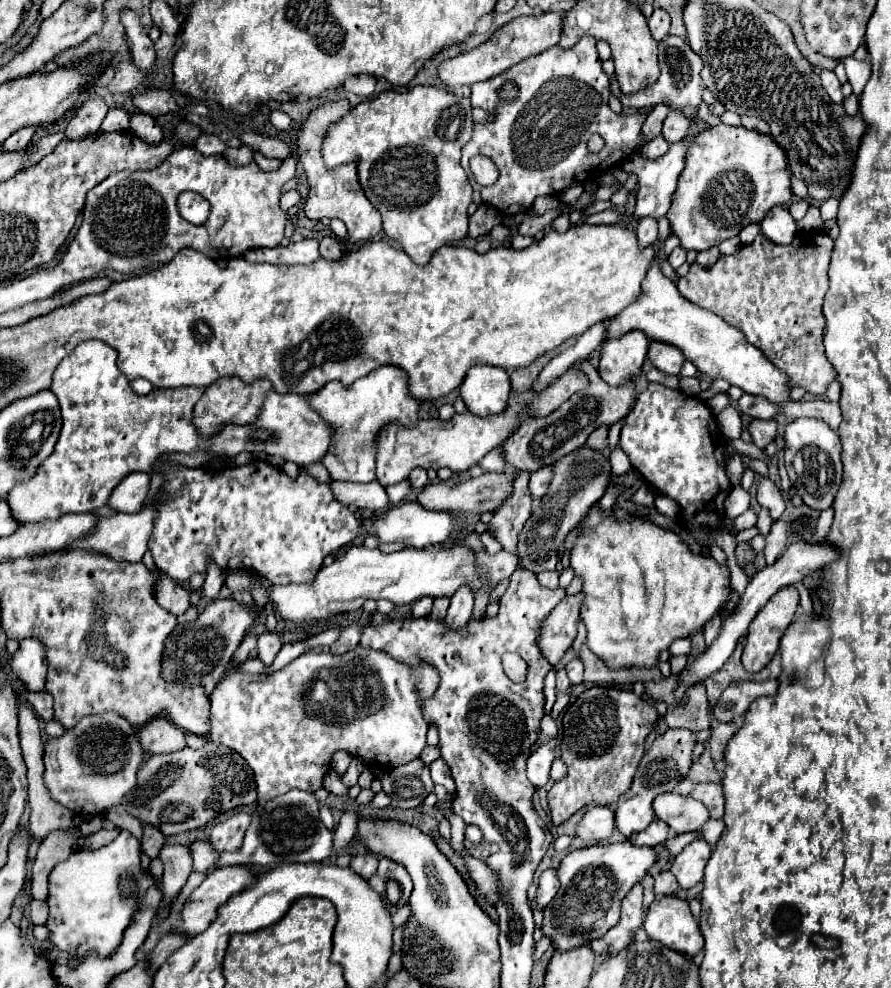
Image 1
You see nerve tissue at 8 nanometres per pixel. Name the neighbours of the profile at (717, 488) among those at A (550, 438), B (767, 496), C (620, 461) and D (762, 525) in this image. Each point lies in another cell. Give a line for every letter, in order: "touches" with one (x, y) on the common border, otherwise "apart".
A: touches (630, 409)
B: apart
C: touches (627, 457)
D: apart

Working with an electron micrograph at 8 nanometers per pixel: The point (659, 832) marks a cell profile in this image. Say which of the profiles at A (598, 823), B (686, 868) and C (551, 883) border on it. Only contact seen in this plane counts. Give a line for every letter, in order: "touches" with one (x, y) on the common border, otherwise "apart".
A: apart
B: apart
C: apart

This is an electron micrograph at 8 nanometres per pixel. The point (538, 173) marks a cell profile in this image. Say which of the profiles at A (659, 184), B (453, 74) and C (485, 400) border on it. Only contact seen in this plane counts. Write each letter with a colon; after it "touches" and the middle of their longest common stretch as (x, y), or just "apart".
A: touches (627, 157)
B: touches (514, 64)
C: apart

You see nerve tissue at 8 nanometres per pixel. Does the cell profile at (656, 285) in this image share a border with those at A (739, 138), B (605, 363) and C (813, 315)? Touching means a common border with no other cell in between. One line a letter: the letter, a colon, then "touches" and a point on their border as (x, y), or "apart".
A: touches (669, 224)
B: touches (627, 333)
C: touches (738, 329)

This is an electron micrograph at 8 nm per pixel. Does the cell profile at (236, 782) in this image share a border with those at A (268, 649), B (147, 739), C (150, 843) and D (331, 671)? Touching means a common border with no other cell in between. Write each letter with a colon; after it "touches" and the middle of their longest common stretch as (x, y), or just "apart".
A: apart
B: touches (166, 753)
C: touches (156, 827)
D: touches (243, 758)

